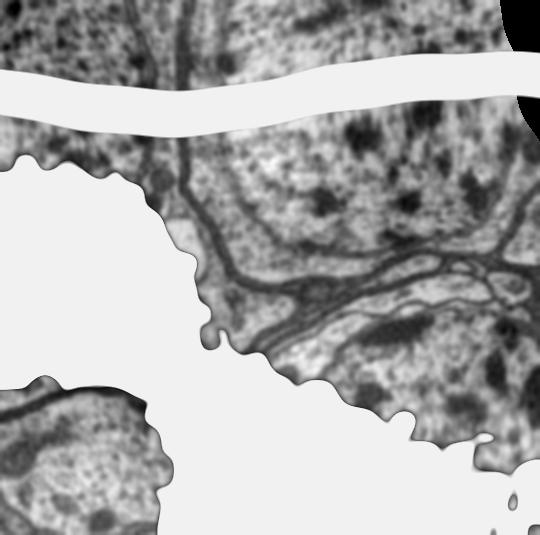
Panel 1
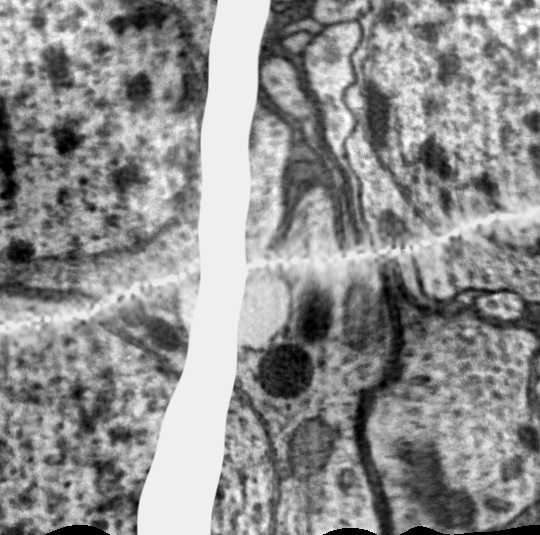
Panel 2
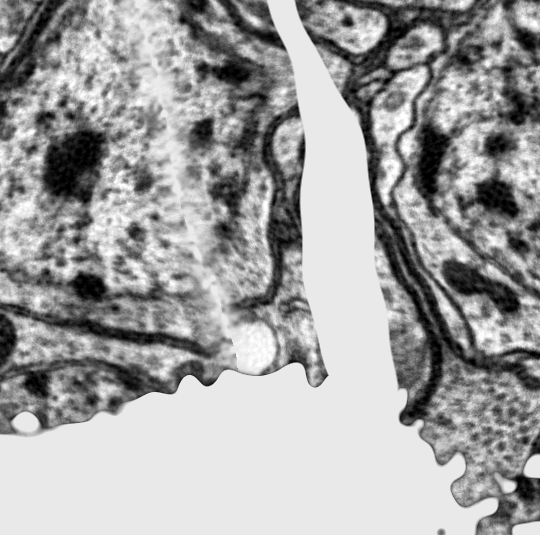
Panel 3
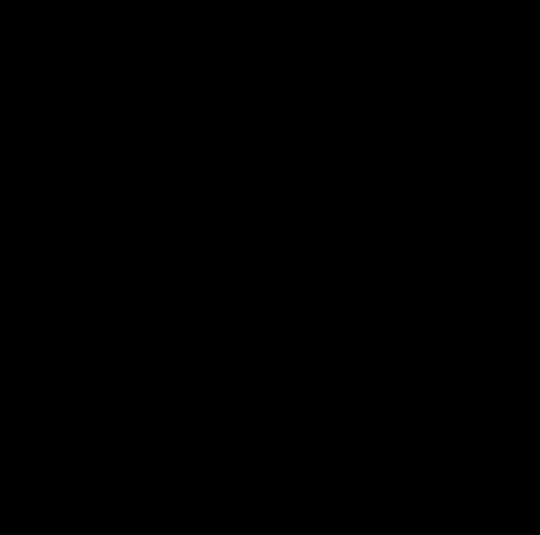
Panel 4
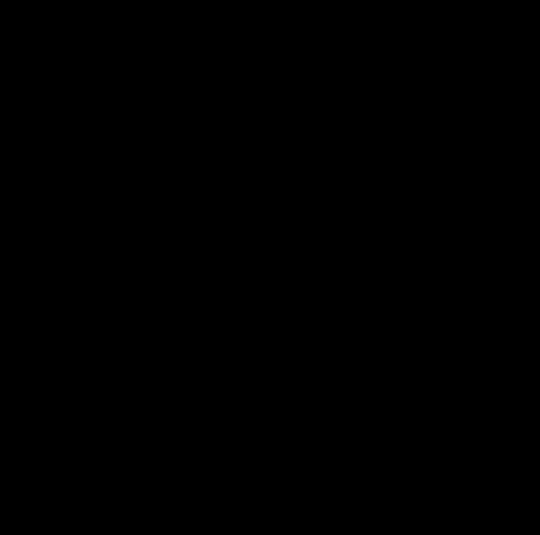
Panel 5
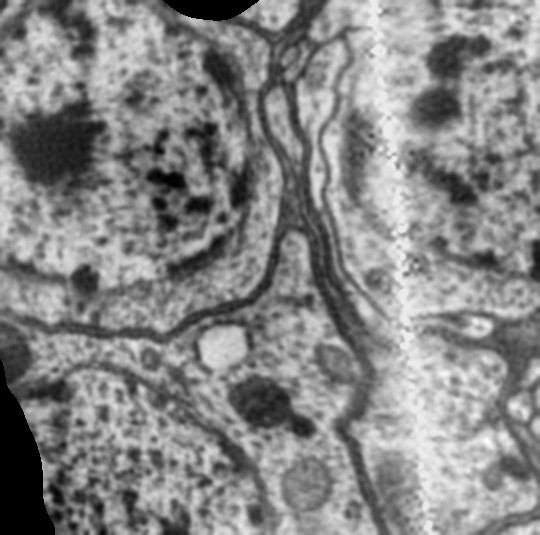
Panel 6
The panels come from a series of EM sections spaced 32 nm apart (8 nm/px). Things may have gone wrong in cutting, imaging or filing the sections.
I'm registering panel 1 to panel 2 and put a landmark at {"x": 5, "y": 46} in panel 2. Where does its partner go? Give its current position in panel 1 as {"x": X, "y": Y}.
{"x": 436, "y": 6}

